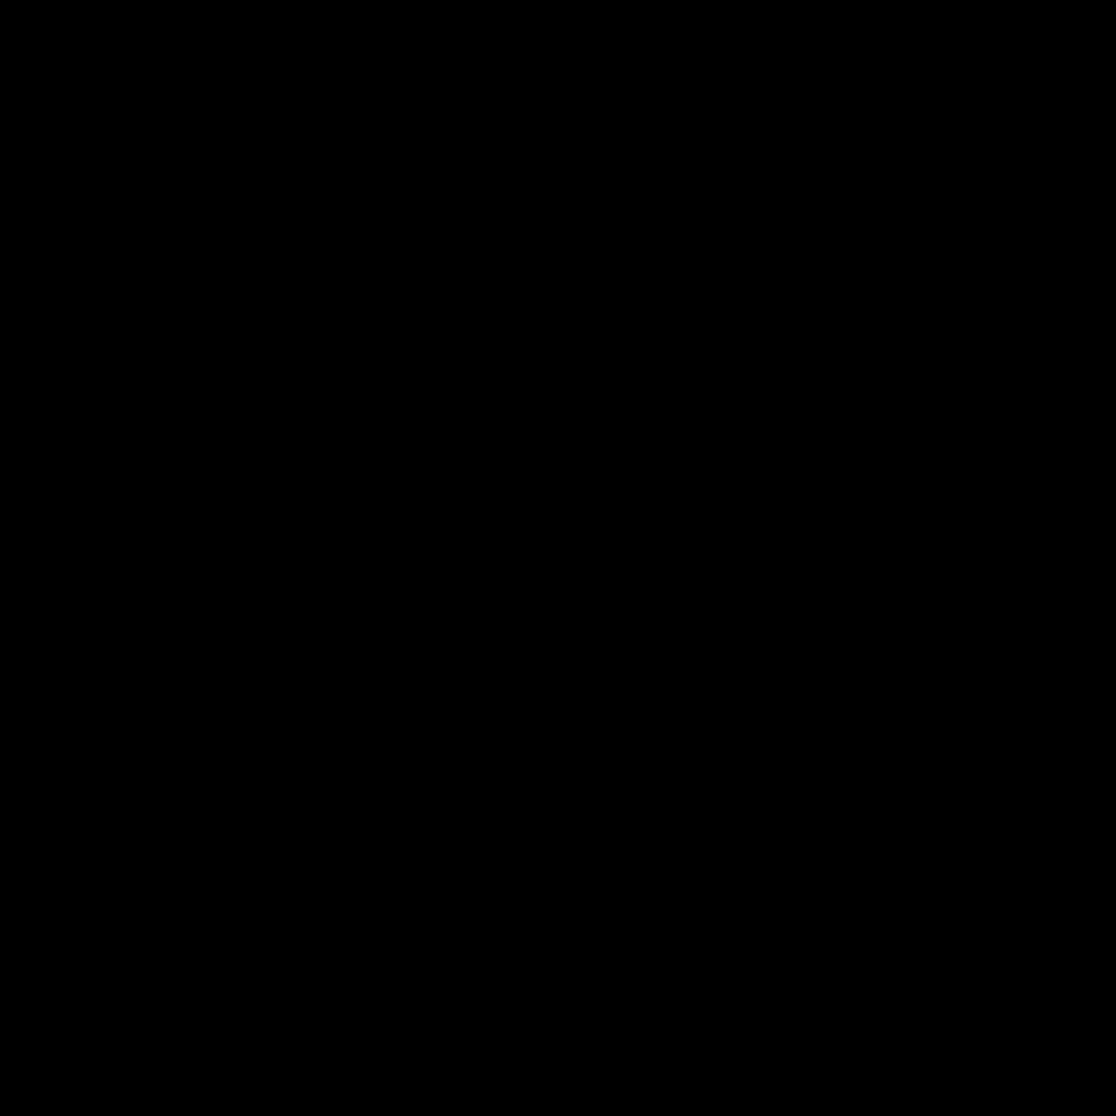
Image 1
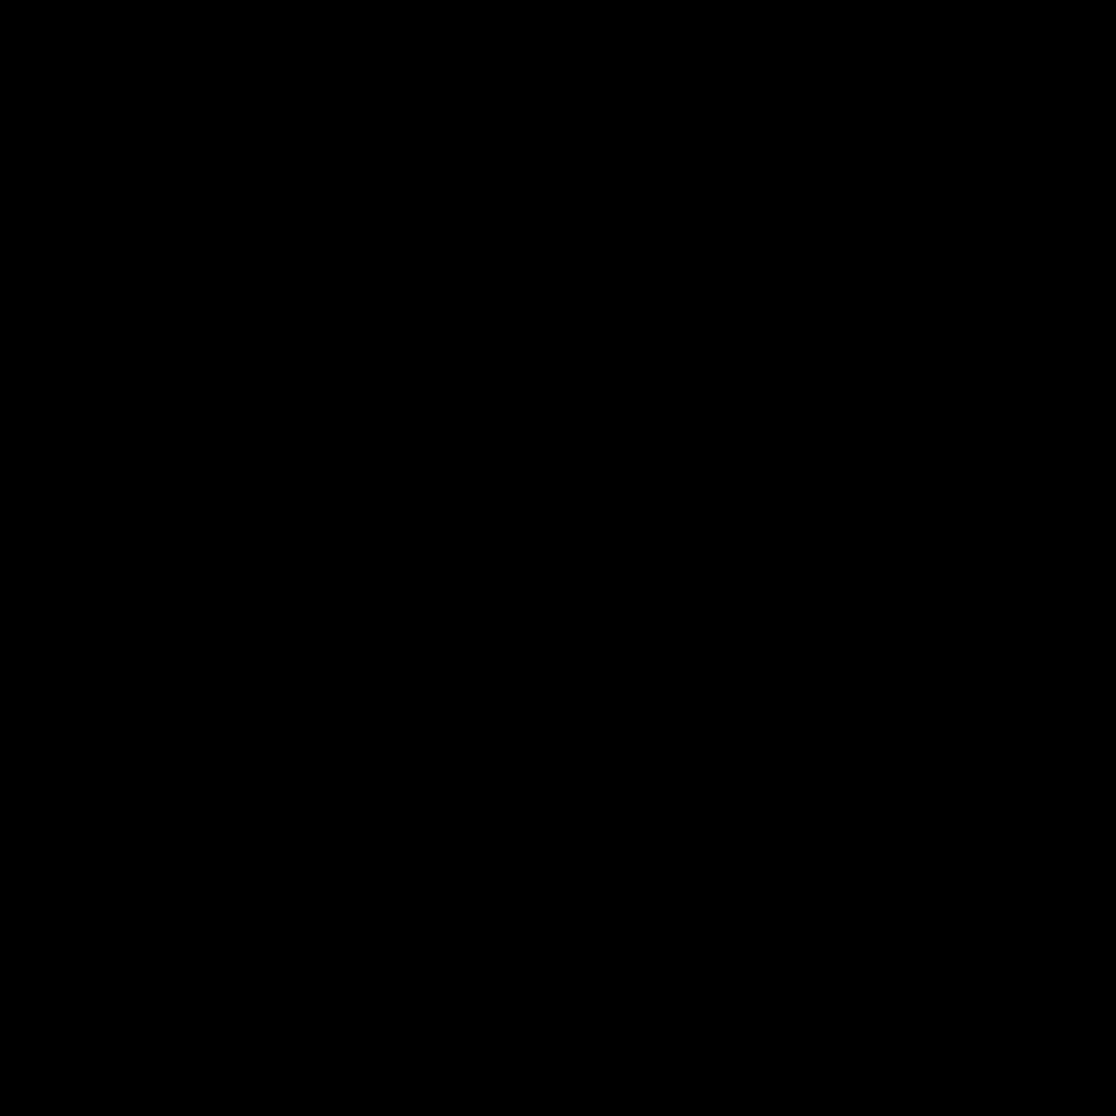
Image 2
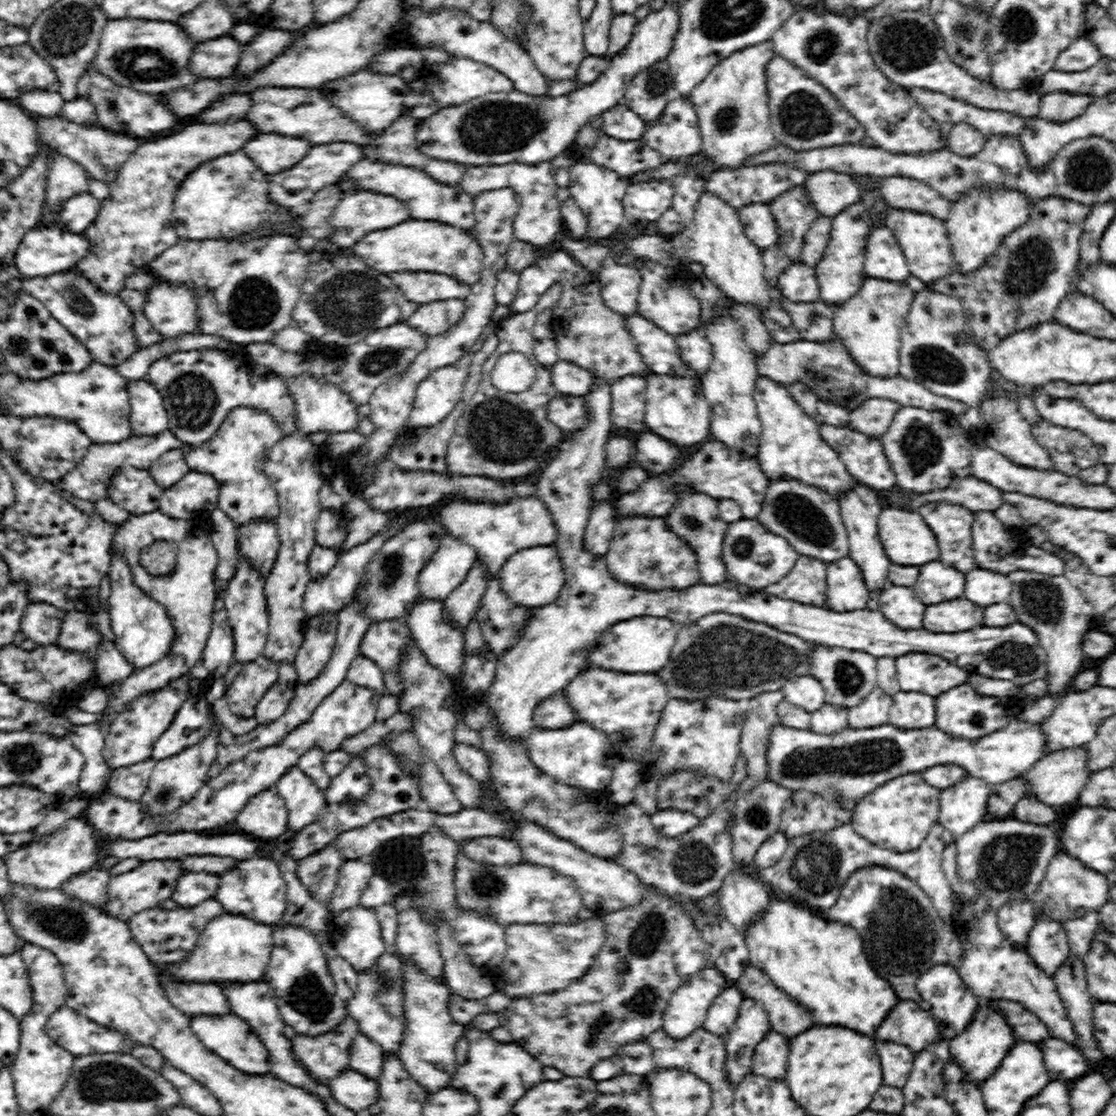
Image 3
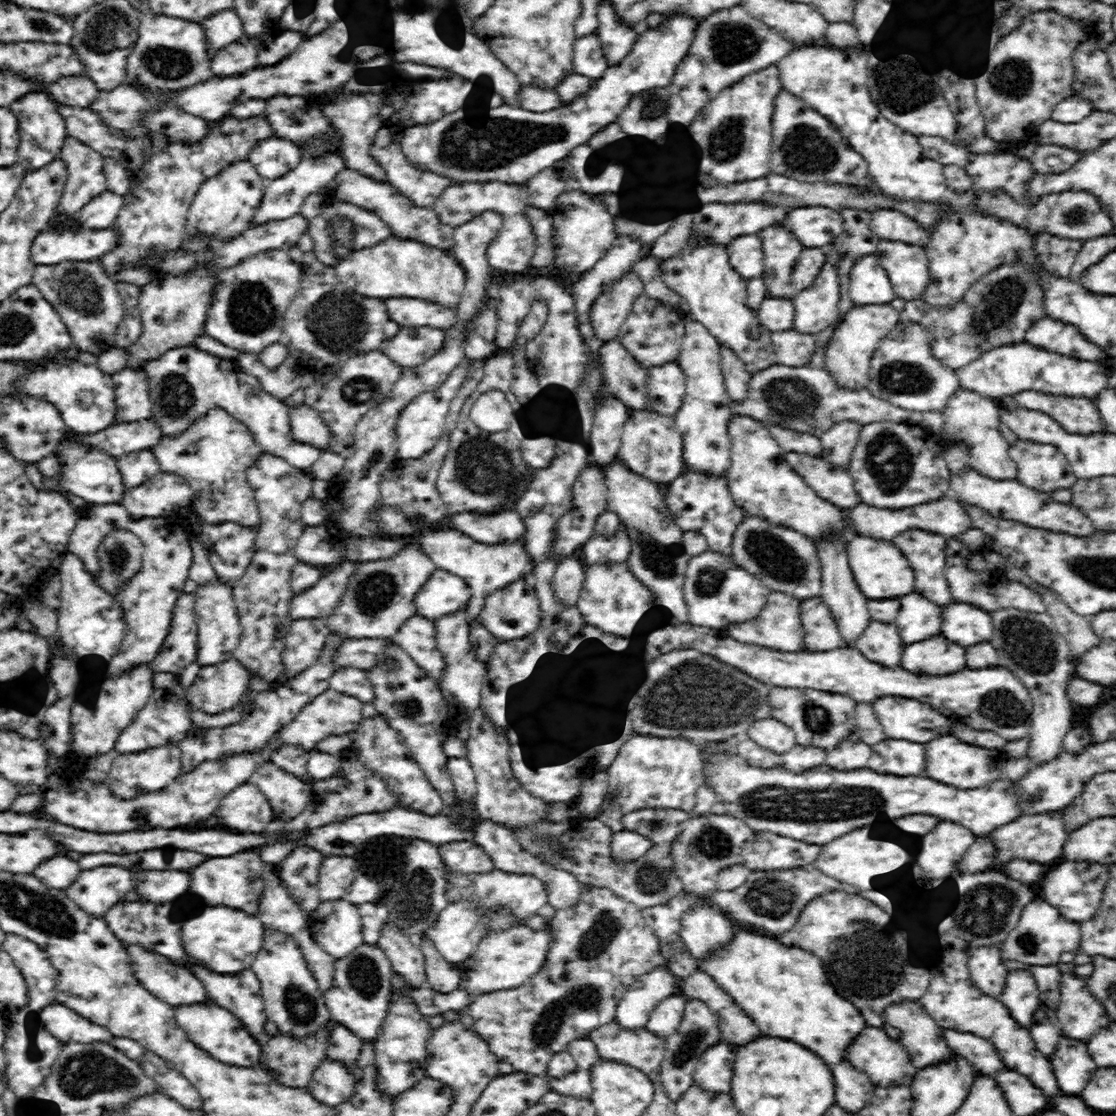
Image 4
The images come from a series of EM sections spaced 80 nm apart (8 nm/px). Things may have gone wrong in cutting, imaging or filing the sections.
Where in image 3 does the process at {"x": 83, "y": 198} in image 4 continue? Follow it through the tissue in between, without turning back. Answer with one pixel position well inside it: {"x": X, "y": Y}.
{"x": 66, "y": 178}

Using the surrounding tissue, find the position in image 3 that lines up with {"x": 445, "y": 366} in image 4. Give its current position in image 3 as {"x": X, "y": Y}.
{"x": 464, "y": 336}

